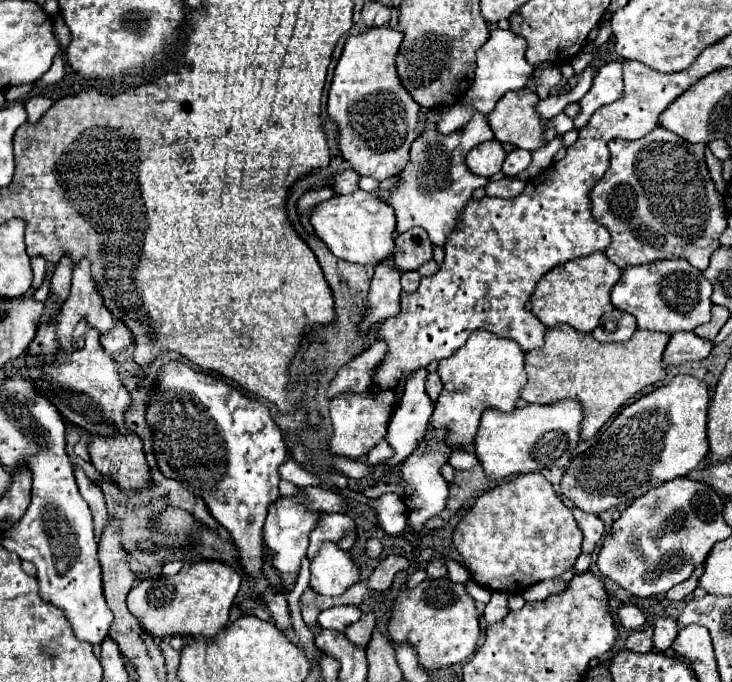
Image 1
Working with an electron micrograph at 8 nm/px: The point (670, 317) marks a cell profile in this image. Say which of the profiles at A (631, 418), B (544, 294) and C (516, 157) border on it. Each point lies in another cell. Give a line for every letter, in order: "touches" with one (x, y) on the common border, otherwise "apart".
A: apart
B: touches (613, 288)
C: apart

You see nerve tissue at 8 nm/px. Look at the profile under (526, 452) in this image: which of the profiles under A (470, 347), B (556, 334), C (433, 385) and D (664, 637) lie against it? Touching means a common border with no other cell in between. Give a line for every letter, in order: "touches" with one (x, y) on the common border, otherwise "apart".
A: touches (481, 416)
B: touches (565, 399)
C: apart
D: apart

